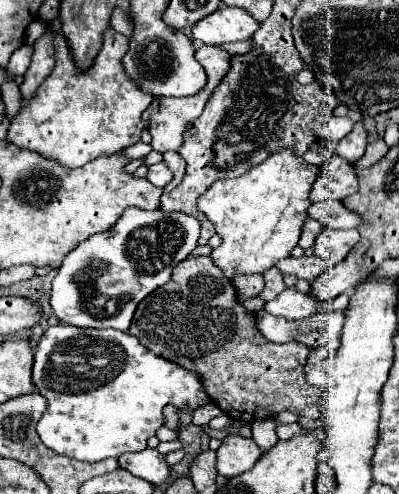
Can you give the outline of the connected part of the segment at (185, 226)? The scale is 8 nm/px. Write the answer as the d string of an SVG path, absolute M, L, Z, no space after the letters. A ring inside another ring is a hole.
M128 208L112 230L84 240L66 254L58 276L52 282L50 306L64 324L80 328L116 328L126 332L138 302L168 282L172 268L190 256L198 238L200 224L192 216ZM94 296L104 298L96 298L96 302L92 302ZM100 300L116 300L118 312L114 316L100 314Z

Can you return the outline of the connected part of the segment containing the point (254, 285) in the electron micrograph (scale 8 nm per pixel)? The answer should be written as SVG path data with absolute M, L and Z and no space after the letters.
M261 274L238 275L236 286L244 296L258 296L258 292L264 288L264 279Z

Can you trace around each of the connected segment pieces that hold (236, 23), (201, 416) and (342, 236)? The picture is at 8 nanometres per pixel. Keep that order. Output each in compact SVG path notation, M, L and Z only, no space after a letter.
M218 8L214 14L204 16L204 20L198 20L192 28L192 36L200 44L208 46L220 46L228 42L240 42L250 40L254 32L258 30L258 22L248 16L248 12L242 12L242 8Z
M208 402L204 408L198 408L194 414L192 414L192 422L194 424L198 424L198 426L204 426L204 424L208 424L214 416L218 416L218 414L222 414L222 410L214 404L214 402Z
M324 228L320 232L320 236L316 236L314 252L322 260L326 260L330 264L338 264L340 260L344 260L344 256L348 256L348 252L352 250L352 246L356 244L358 238L360 238L358 230L330 230L330 228Z

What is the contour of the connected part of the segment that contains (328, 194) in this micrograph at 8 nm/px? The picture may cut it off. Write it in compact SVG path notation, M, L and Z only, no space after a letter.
M332 154L332 158L320 168L318 178L312 184L310 200L312 202L320 202L326 198L344 200L346 196L352 196L356 188L358 188L356 170L346 160L340 160L336 154Z

